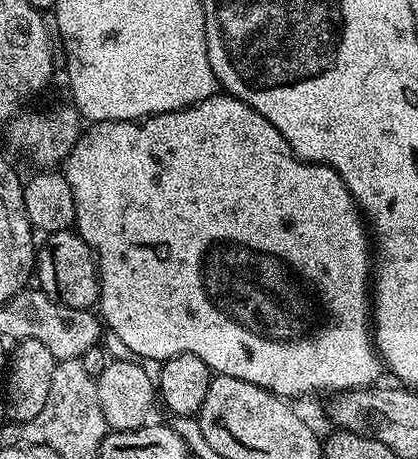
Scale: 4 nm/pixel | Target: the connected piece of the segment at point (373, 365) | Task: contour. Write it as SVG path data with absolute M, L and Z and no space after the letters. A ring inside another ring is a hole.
M217 93L180 111L148 115L138 121L91 123L88 128L80 134L77 145L65 160L65 174L75 202L75 227L77 234L95 252L99 269L97 307L102 322L132 351L128 351L132 356L143 361L162 361L181 353L193 353L193 357L201 357L215 375L249 381L288 401L294 400L294 395L311 395L314 391L358 391L380 382L379 374L384 374L385 367L375 350L373 311L369 306L373 247L355 198L332 167L308 163L294 155L285 137L281 137L278 129L265 121L261 113L226 93Z

